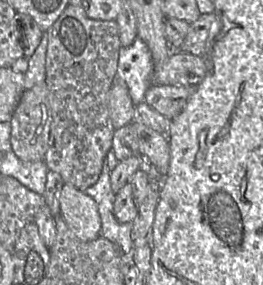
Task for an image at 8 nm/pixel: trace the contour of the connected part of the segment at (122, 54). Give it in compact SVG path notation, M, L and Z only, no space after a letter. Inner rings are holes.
M138 36L132 45L120 47L117 78L126 84L135 106L144 102L145 93L153 84L153 69L151 52Z

